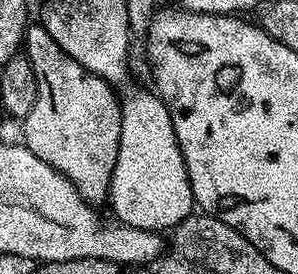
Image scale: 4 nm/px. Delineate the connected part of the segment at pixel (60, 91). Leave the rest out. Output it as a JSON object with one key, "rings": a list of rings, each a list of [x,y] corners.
{"rings":[[[40,23],[27,28],[24,55],[32,63],[32,71],[36,71],[38,90],[36,104],[21,122],[21,140],[36,158],[68,178],[88,205],[98,207],[110,196],[110,180],[120,147],[119,94],[100,75],[80,67]]]}

